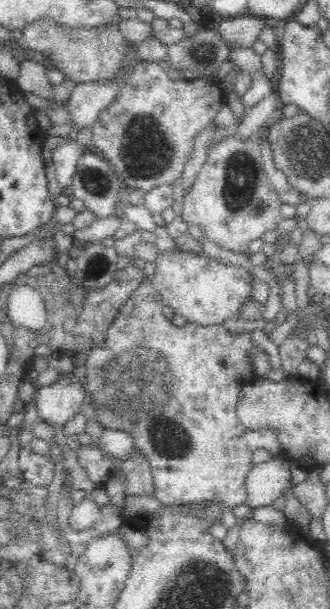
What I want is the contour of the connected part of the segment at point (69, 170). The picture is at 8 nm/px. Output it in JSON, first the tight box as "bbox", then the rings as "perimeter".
{"bbox":[52,138,83,194],"perimeter":[[[68,138],[57,144],[52,151],[53,168],[62,194],[69,194],[71,177],[78,165],[79,157],[83,154],[83,147],[79,139]]]}

